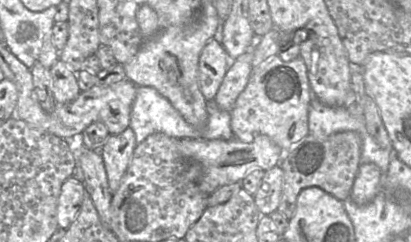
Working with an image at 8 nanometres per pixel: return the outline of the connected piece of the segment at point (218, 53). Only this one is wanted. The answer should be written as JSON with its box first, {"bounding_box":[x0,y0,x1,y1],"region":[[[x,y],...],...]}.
{"bounding_box":[198,40,232,101],"region":[[[210,40],[203,48],[198,63],[198,84],[206,101],[214,99],[232,61],[218,40]]]}

